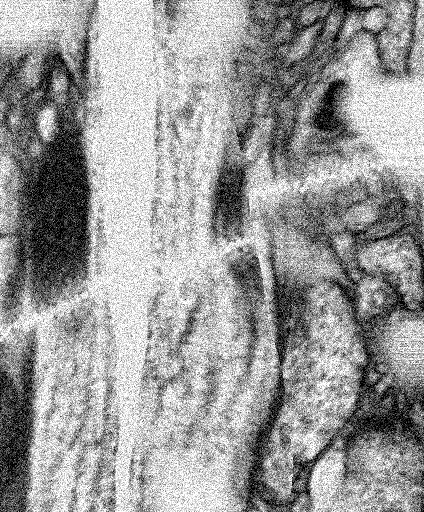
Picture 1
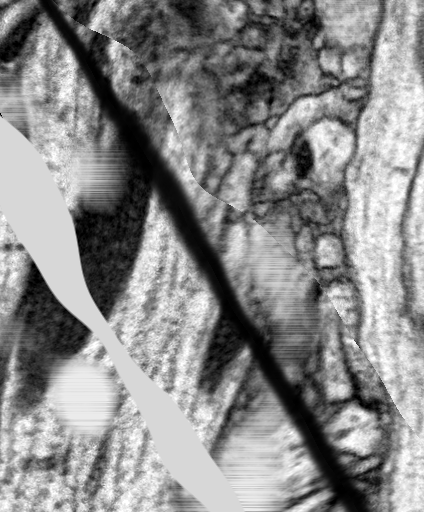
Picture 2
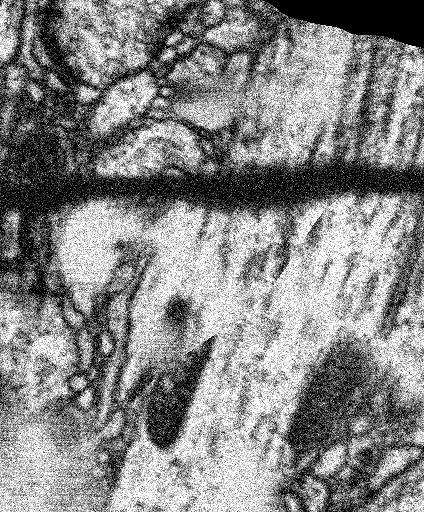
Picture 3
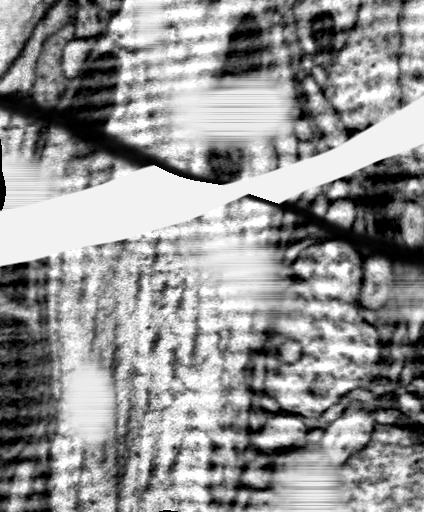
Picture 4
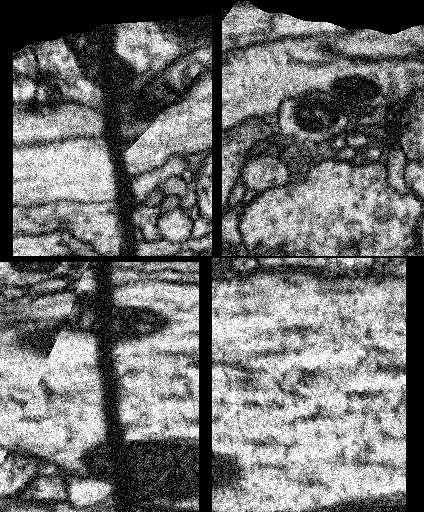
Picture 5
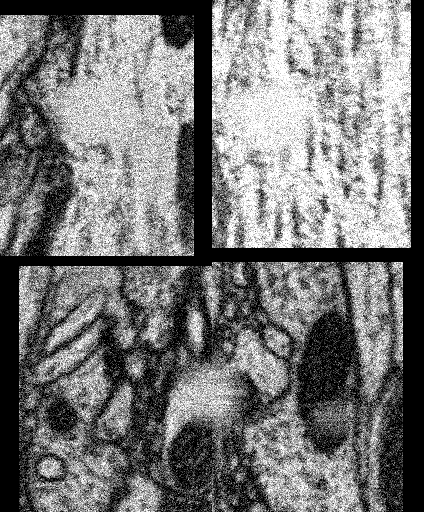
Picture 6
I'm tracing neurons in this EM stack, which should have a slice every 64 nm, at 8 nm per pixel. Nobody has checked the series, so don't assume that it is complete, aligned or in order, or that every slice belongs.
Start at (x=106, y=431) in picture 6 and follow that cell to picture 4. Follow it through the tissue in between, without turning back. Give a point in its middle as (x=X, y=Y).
(x=381, y=274)

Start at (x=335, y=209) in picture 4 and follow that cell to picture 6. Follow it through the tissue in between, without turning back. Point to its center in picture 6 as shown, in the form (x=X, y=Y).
(x=86, y=314)

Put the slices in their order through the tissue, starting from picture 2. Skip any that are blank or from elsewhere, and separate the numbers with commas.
2, 1, 5, 4, 3, 6

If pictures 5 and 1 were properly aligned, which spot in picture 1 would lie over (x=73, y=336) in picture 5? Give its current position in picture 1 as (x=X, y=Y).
(x=214, y=162)

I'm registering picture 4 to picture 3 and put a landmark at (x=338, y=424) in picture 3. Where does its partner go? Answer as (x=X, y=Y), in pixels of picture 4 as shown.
(x=75, y=86)

